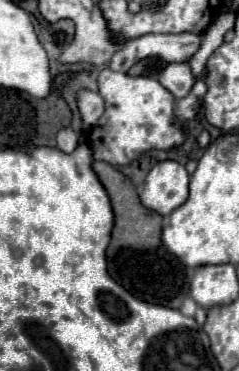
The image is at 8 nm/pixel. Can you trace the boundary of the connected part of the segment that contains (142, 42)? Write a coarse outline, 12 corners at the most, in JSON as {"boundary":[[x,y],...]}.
{"boundary":[[193,33],[143,35],[127,41],[109,61],[127,73],[147,57],[189,61],[201,37]]}

